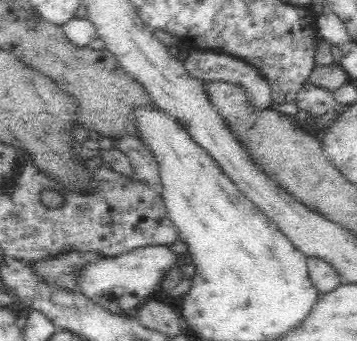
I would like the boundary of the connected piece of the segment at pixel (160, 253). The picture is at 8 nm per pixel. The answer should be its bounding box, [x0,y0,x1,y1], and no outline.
[76,245,176,315]

